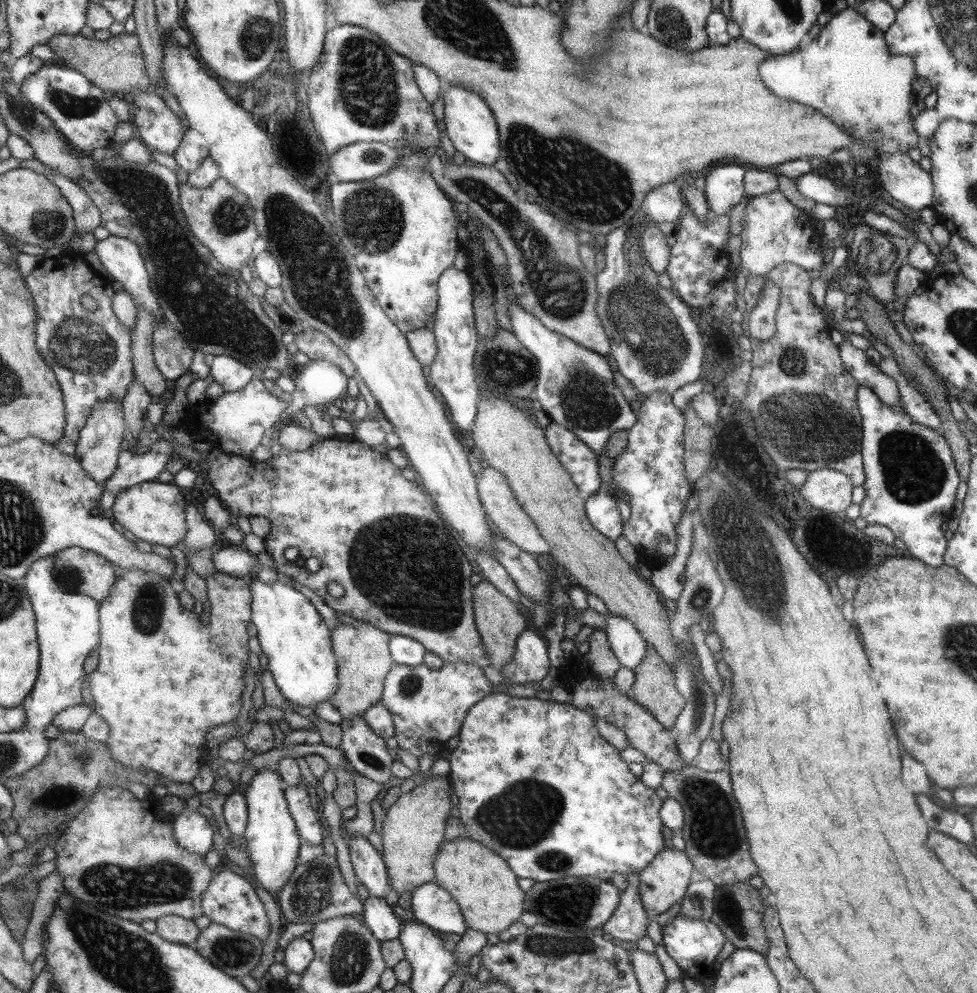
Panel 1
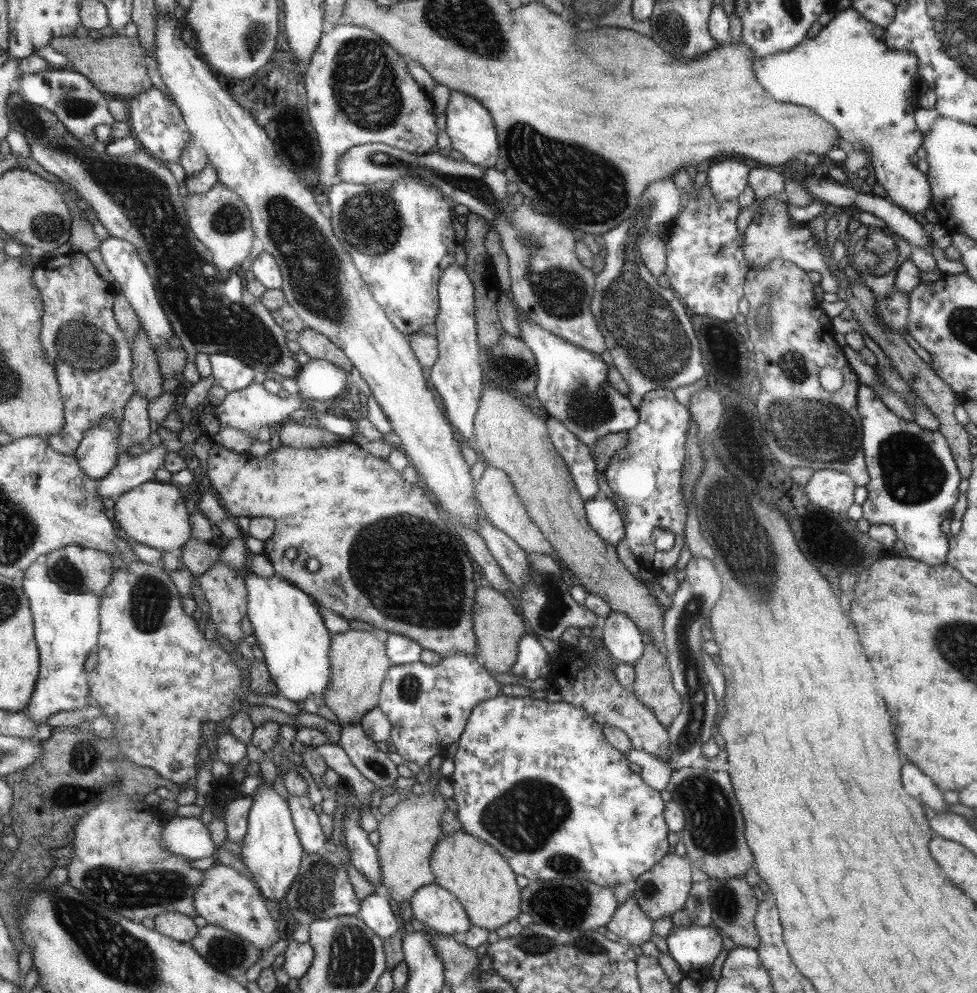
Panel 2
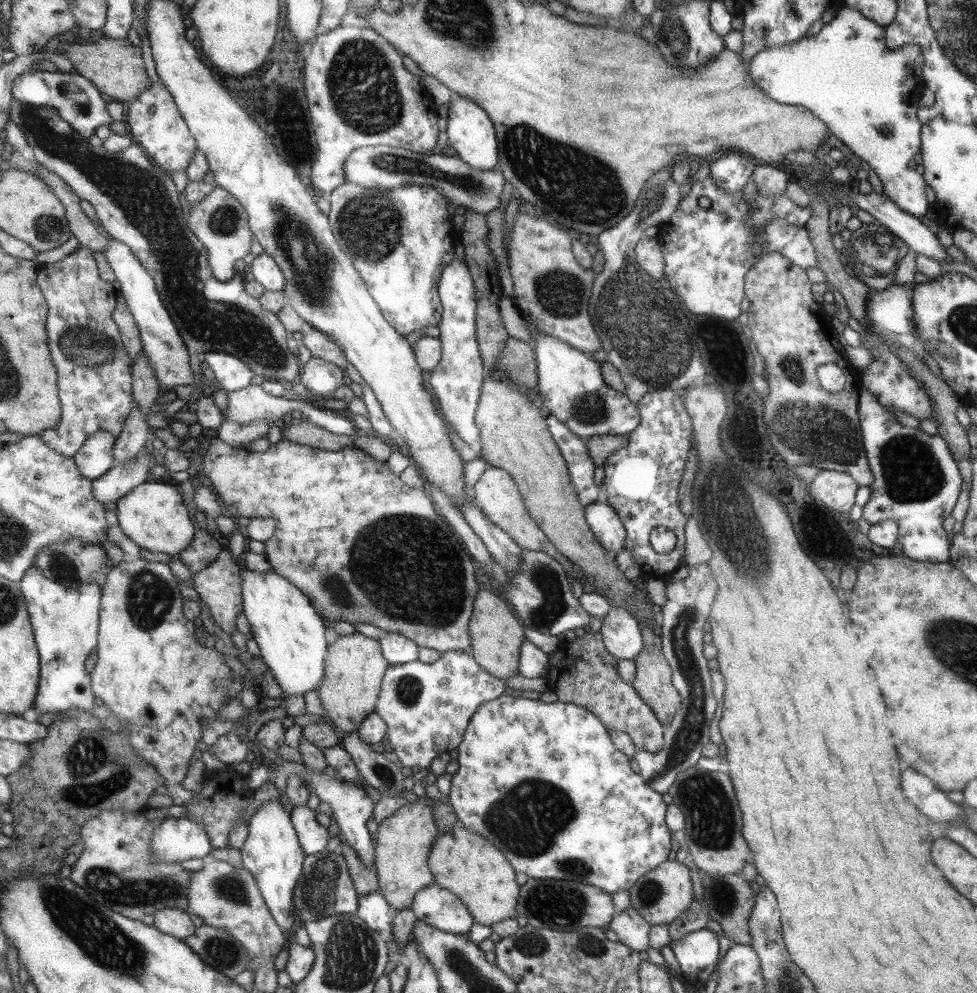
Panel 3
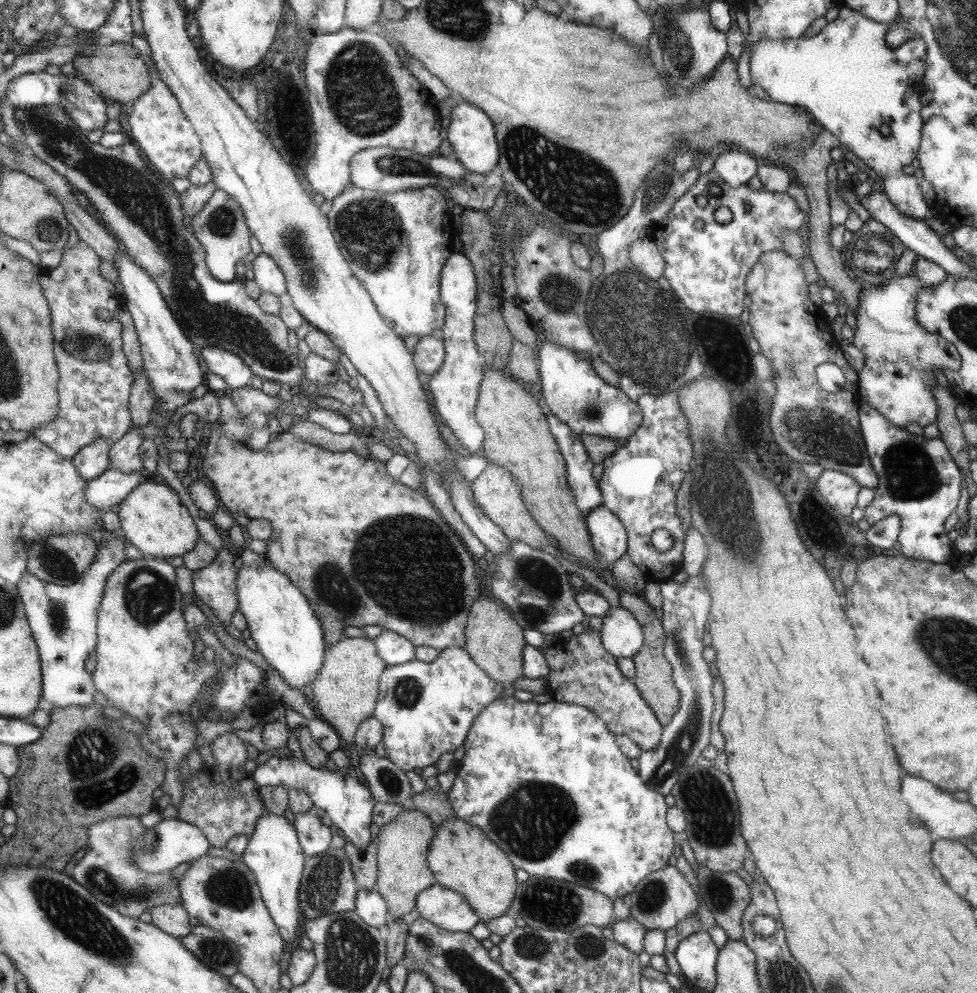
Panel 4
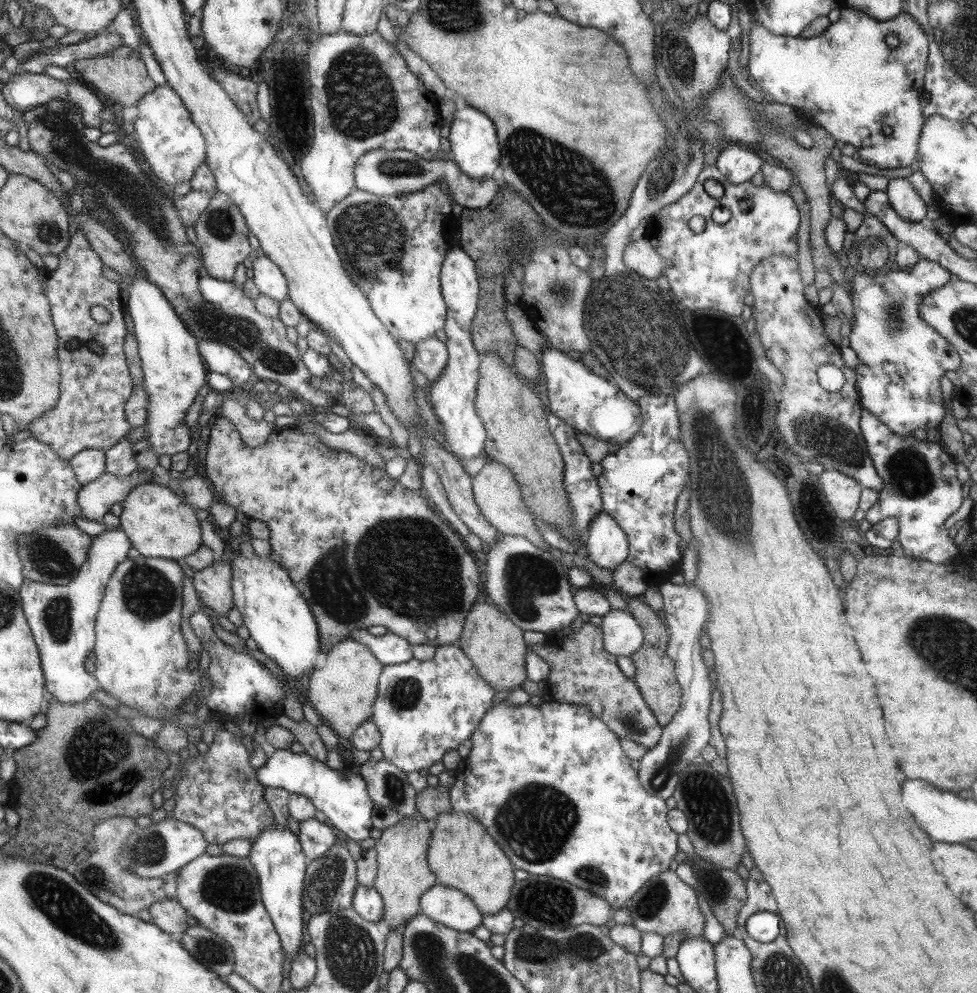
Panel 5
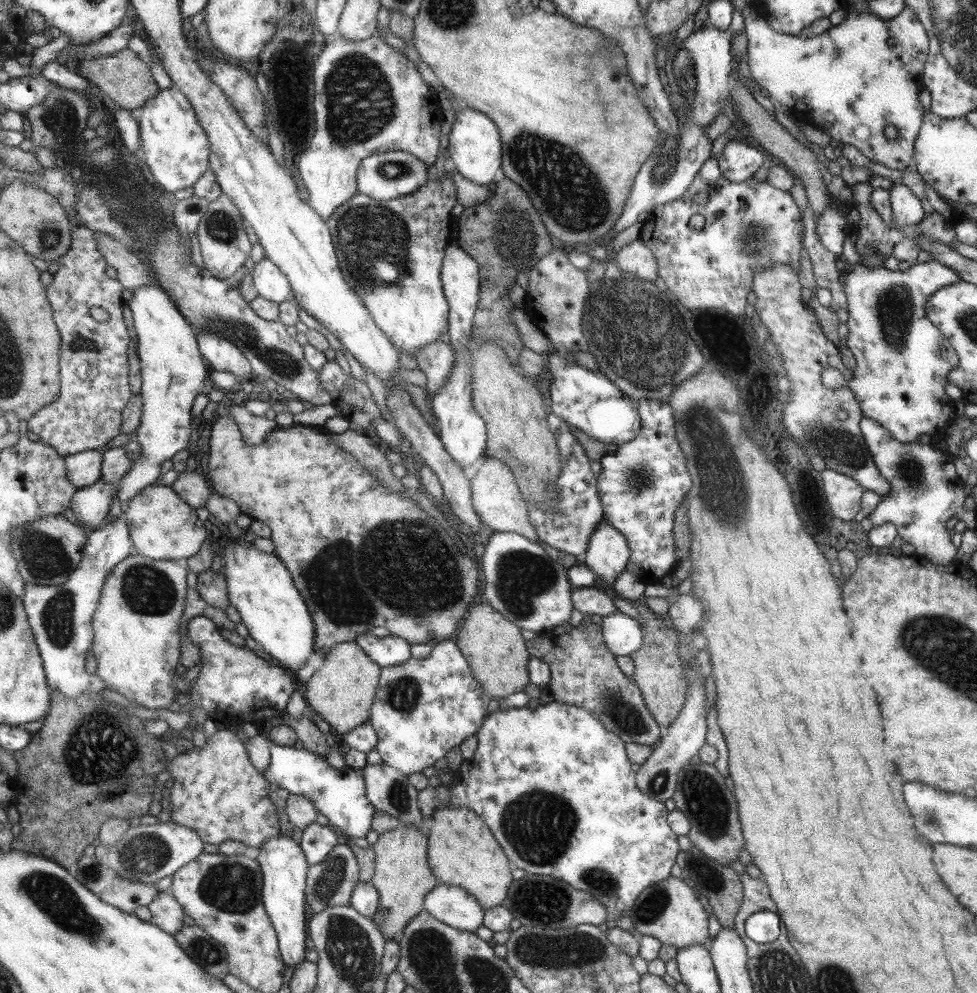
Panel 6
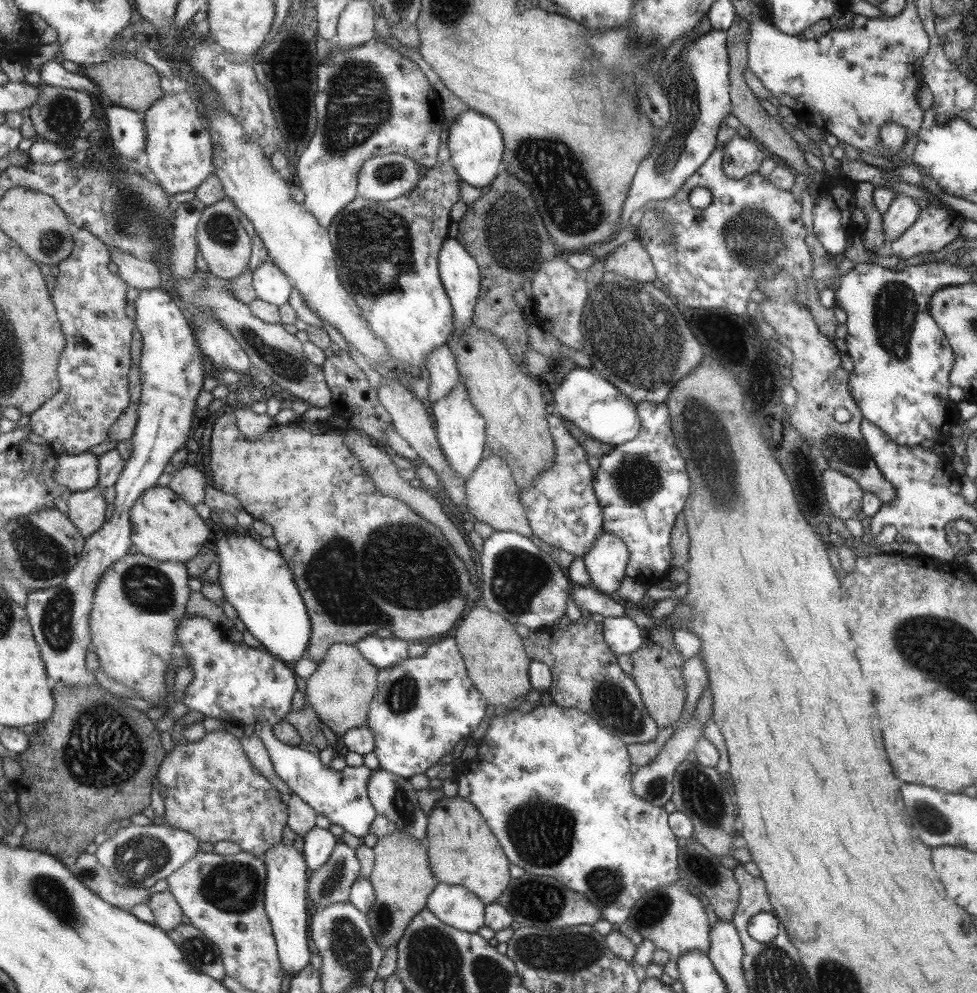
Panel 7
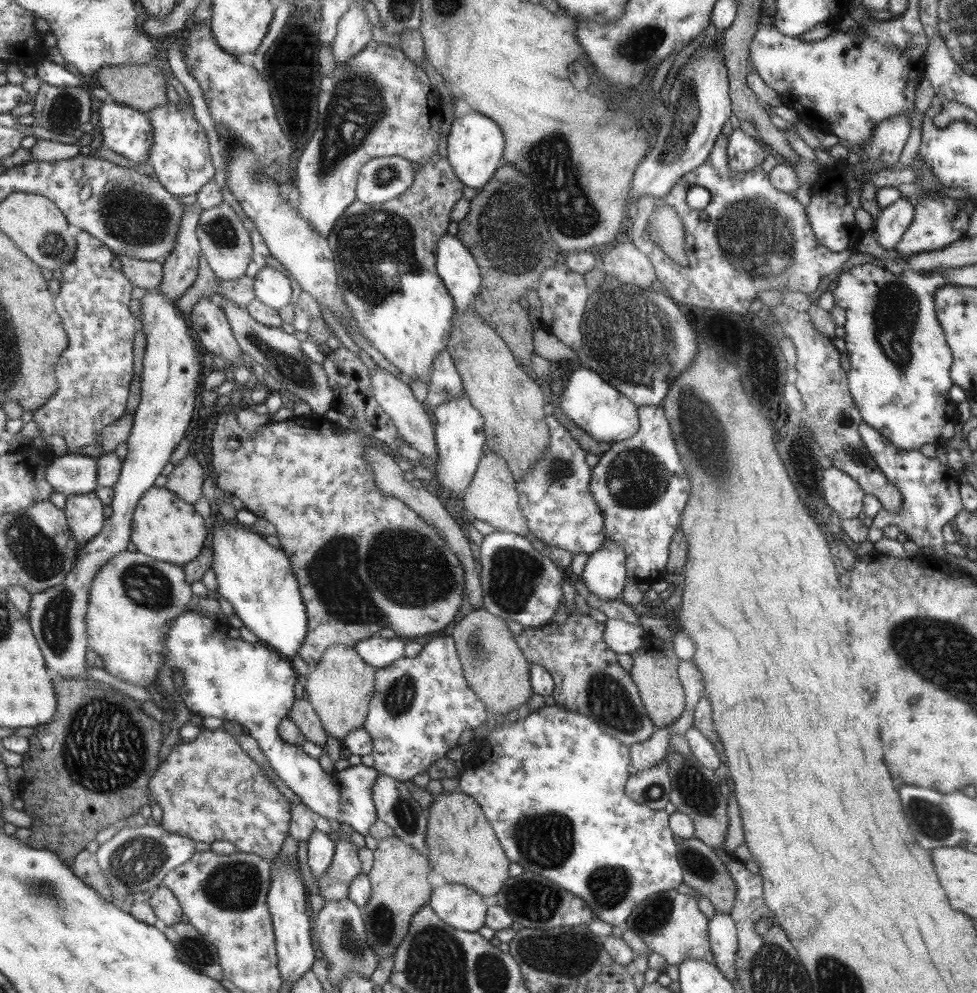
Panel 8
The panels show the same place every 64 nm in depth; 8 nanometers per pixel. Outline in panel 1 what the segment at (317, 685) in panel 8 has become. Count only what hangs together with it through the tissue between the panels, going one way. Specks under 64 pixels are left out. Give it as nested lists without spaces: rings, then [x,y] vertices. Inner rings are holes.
[[[361,621],[356,626],[335,626],[330,632],[330,638],[337,664],[339,687],[327,702],[339,712],[342,719],[362,716],[364,710],[382,698],[383,681],[394,666],[389,652],[389,634]]]

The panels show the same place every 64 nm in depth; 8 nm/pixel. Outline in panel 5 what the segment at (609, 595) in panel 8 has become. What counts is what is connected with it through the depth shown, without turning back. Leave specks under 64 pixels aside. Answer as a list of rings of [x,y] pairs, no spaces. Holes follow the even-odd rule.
[[[609,514],[595,516],[585,535],[585,555],[593,564],[597,564],[603,570],[613,572],[615,566],[626,560],[629,551],[629,541],[626,533]]]

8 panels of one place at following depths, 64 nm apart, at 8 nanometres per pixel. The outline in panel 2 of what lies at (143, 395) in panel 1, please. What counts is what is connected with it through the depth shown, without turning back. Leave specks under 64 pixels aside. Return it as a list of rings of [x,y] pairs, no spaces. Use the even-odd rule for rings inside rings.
[[[134,392],[125,406],[125,414],[121,423],[123,431],[121,431],[121,441],[119,441],[119,455],[136,452],[138,446],[148,439],[151,430],[146,408],[147,401]]]

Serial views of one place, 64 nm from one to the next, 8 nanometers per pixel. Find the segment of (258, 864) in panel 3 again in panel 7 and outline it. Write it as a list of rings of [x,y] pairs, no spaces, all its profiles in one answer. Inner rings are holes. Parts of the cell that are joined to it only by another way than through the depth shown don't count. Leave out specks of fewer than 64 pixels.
[[[283,842],[273,844],[262,855],[266,865],[266,915],[271,921],[274,940],[277,942],[278,960],[283,972],[290,977],[307,967],[311,958],[307,936],[307,906],[305,906],[305,862],[293,846]]]

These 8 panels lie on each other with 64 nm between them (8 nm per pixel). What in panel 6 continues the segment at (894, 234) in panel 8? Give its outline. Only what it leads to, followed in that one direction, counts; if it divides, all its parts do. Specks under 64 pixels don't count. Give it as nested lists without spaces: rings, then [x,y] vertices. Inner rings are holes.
[[[892,182],[888,190],[891,218],[896,226],[914,226],[923,220],[923,209],[919,198],[899,183]]]

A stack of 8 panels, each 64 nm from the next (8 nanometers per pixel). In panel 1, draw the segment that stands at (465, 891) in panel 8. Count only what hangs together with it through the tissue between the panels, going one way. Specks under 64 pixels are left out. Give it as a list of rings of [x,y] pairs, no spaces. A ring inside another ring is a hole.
[[[434,882],[421,884],[411,892],[410,911],[419,922],[447,934],[462,935],[467,930],[459,904]]]

